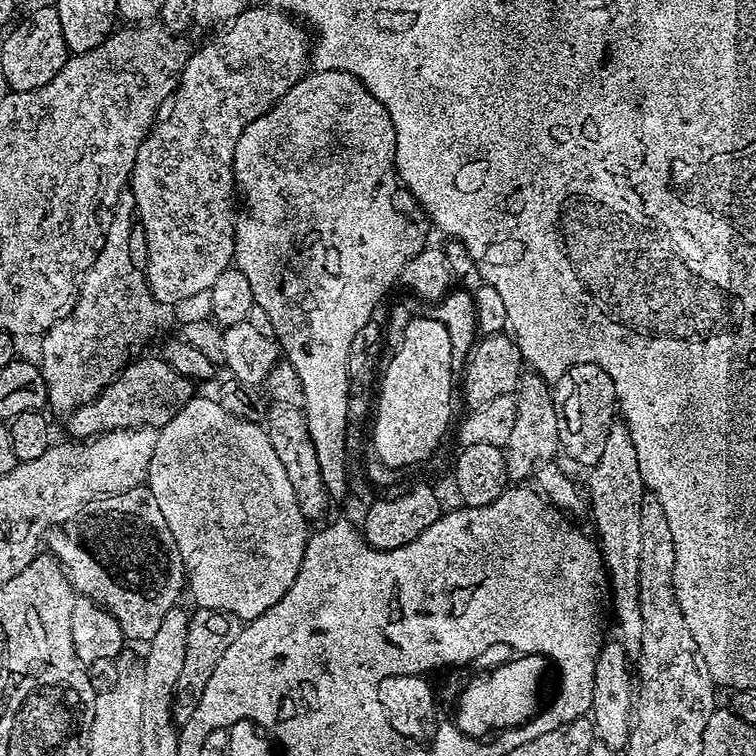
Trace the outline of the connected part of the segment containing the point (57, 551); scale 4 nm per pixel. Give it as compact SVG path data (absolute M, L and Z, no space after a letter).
M147 486L131 488L119 496L103 496L86 502L86 506L76 511L74 519L48 529L46 548L56 557L77 594L96 601L110 614L114 614L128 642L152 640L158 626L162 626L162 618L166 618L166 614L179 601L176 599L180 591L183 593L186 588L184 563L178 554L178 542L174 542L170 526L166 526L166 517Z

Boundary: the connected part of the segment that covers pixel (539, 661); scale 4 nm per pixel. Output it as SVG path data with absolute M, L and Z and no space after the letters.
M523 653L513 657L512 661L506 662L486 674L474 677L462 690L456 704L455 727L463 734L478 738L482 733L496 730L510 730L519 727L526 721L531 720L536 712L539 711L540 698L546 688L546 684L554 678L554 668L551 660L540 653Z

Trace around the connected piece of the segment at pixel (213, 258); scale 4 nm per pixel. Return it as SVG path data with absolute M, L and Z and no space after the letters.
M250 6L221 32L224 32L221 36L206 41L189 55L172 99L160 109L151 132L138 150L130 177L130 191L134 194L148 251L148 285L158 302L173 306L182 302L182 298L194 298L194 294L208 291L218 282L218 274L233 263L237 217L232 212L232 196L234 200L236 192L232 173L234 146L242 130L273 108L310 68L310 36L305 25L279 8Z

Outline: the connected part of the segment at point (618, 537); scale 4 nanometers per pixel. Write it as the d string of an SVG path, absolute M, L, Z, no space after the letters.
M623 422L610 426L606 447L598 462L591 465L586 485L591 504L590 520L596 523L595 539L604 559L610 589L610 616L616 619L614 638L629 658L639 657L642 650L642 606L638 602L638 565L640 554L642 498L646 494L642 474L638 474L638 454L630 442L630 430Z

